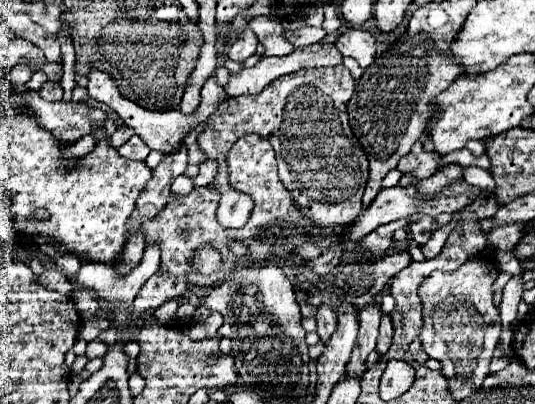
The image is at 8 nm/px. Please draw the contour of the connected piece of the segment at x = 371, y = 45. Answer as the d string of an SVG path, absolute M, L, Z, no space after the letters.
M348 29L342 33L336 47L344 57L354 57L362 69L366 69L376 57L376 39L362 29Z

